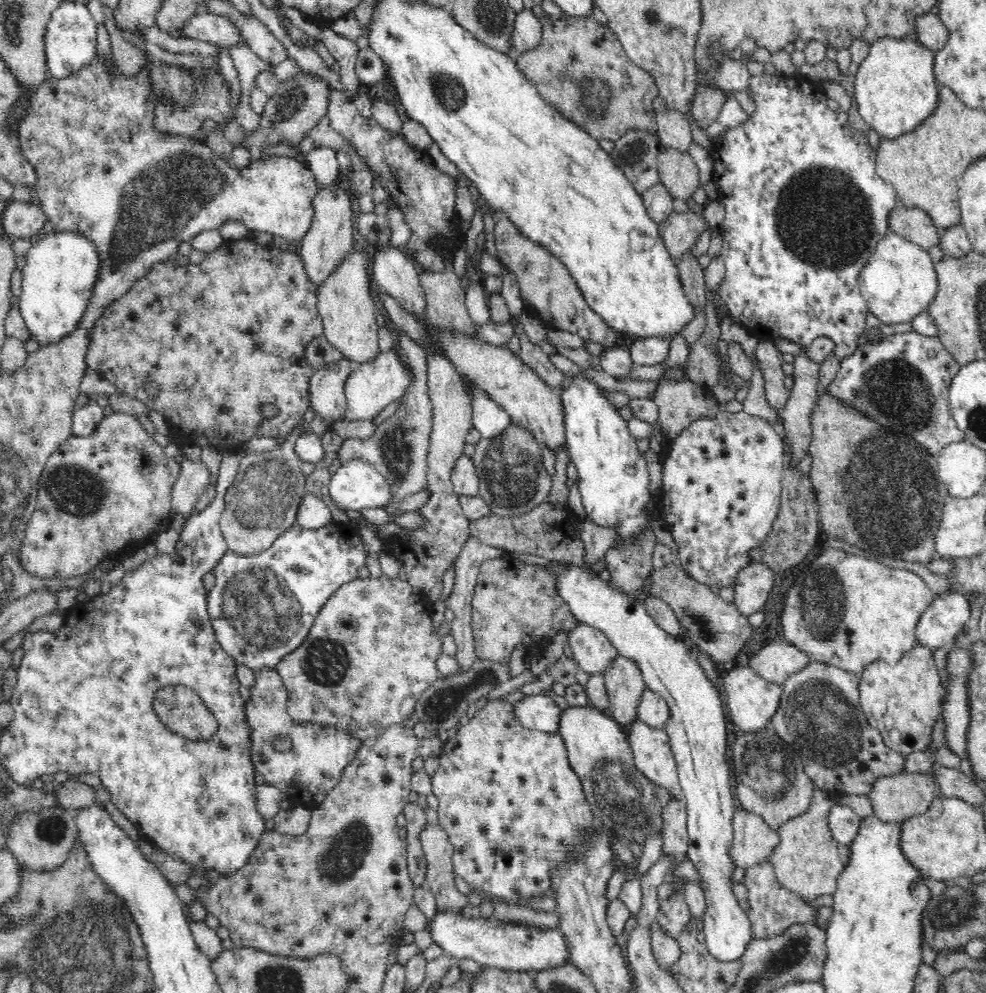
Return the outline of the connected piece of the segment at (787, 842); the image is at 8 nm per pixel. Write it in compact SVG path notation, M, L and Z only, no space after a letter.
M814 786L810 808L802 814L789 818L780 826L780 844L769 857L776 881L782 889L805 901L834 894L836 890L834 880L836 874L842 870L842 860L836 848L839 842L834 838L827 822L829 810L834 802L833 794Z

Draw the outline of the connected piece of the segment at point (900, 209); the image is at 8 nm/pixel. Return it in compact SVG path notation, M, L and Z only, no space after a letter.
M900 201L894 203L888 211L888 230L916 243L928 250L937 244L938 229L932 226L929 216L917 206L906 206Z

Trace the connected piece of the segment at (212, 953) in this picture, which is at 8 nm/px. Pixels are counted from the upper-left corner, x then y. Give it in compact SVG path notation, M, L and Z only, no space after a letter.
M189 905L182 906L182 912L188 921L191 934L195 939L198 949L202 951L213 963L220 960L224 952L222 938L214 928L210 928L203 919L194 919Z

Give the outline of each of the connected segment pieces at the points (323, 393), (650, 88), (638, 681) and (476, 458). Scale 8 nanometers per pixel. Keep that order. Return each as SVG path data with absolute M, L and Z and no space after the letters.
M342 354L339 359L327 362L313 371L310 406L328 423L343 419L346 410L345 378L353 371L354 365L348 355Z
M534 5L531 10L540 21L542 38L534 51L518 57L516 63L521 73L547 103L552 104L567 119L584 127L598 140L610 139L614 142L630 127L648 127L656 131L659 115L651 105L657 96L652 77L628 58L622 44L608 25L601 26L592 17L588 20L569 17L550 20L538 5Z
M617 652L602 673L611 704L607 712L625 726L637 718L637 706L647 688L642 671L630 655Z
M516 426L494 438L482 438L472 457L479 478L479 495L498 517L520 517L547 501L551 476L543 464L542 448L528 431Z

